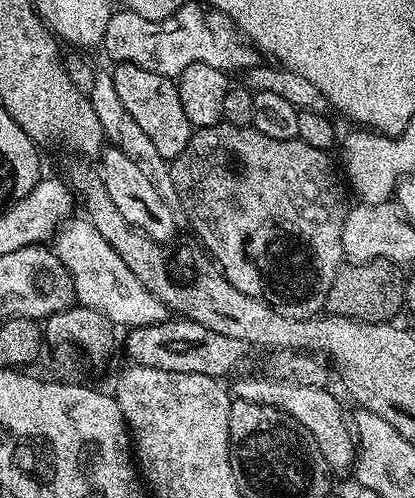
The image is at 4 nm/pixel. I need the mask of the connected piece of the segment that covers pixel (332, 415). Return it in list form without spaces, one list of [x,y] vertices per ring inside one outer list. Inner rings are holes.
[[[271,376],[265,378],[238,378],[232,386],[233,397],[237,400],[248,400],[252,404],[264,404],[274,406],[277,410],[283,410],[288,416],[292,416],[301,426],[316,440],[320,452],[331,471],[349,471],[356,457],[356,442],[352,437],[349,425],[342,422],[342,406],[329,394],[326,386],[301,387],[300,384],[288,384]]]

